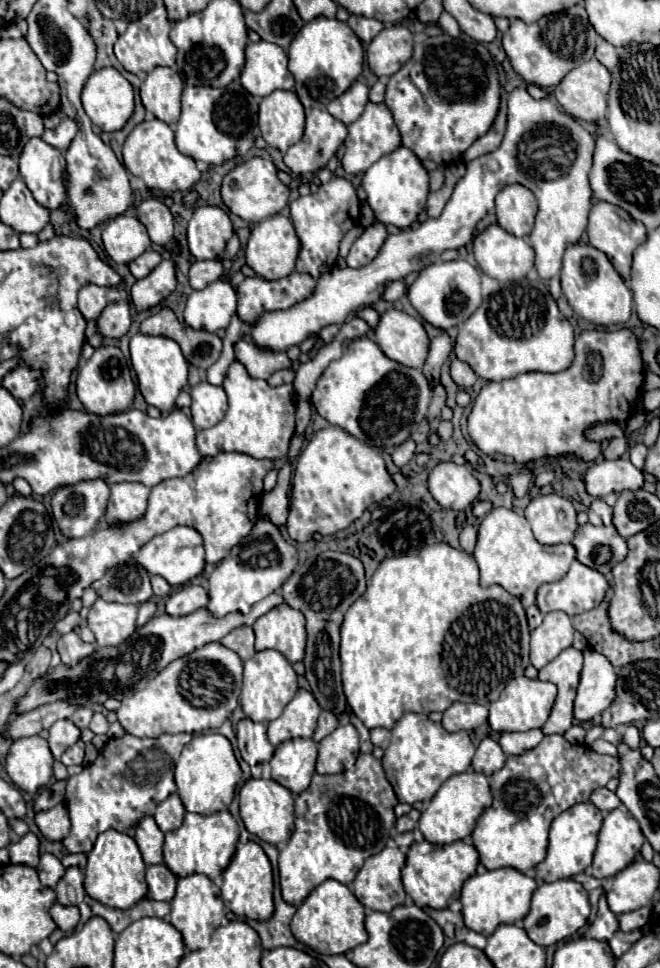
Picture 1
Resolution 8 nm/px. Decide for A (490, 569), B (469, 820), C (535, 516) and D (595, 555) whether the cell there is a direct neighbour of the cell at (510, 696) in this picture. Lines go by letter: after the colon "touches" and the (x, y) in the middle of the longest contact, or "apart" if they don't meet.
A: apart
B: apart
C: apart
D: apart

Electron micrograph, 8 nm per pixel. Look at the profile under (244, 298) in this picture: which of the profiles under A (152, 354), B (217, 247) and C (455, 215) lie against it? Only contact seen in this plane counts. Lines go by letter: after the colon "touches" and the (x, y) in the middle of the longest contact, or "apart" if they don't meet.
A: apart
B: apart
C: touches (286, 308)

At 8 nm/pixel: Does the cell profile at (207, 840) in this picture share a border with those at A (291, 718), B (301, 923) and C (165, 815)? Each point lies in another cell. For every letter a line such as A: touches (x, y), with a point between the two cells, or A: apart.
A: apart
B: apart
C: touches (180, 826)

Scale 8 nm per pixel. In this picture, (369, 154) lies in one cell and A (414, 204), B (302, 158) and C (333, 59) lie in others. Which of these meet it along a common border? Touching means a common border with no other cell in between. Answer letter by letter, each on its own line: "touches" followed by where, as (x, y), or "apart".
A: touches (379, 158)
B: touches (346, 136)
C: apart

